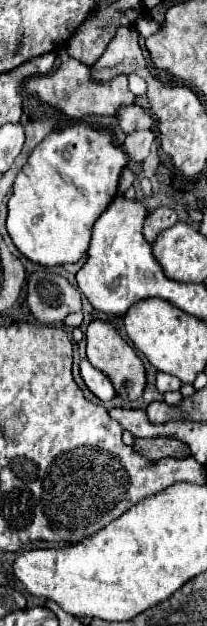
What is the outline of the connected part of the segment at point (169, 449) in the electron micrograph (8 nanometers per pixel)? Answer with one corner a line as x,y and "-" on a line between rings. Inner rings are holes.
135,438
133,448
149,460
159,460
165,456
179,456
179,458
189,456
189,448
173,438

